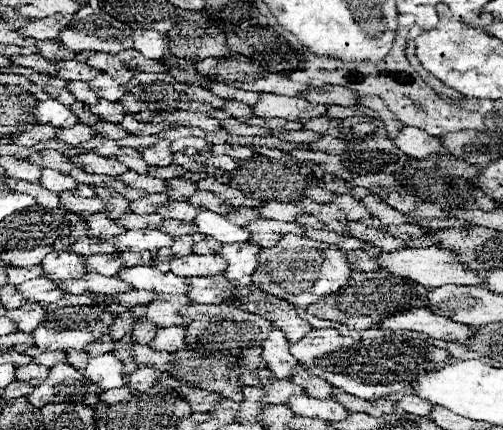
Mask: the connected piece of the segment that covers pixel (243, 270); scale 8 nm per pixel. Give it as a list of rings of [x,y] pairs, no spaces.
[[[234,243],[234,245],[222,245],[216,255],[220,255],[228,267],[224,271],[224,275],[230,281],[236,281],[240,277],[248,277],[254,273],[254,269],[258,267],[258,253],[260,247],[250,245],[250,243]]]

